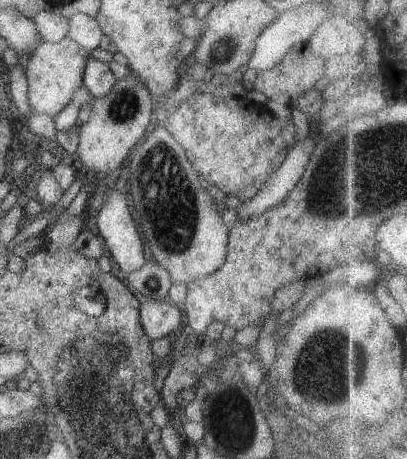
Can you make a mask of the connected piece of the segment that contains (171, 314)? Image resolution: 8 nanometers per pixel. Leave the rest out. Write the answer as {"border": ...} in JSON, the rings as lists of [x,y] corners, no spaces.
{"border":[[[168,300],[146,301],[140,304],[138,315],[139,324],[151,341],[169,334],[179,322],[183,326],[179,306]]]}

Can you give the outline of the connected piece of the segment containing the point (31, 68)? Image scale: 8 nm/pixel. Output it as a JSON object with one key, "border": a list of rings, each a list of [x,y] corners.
{"border":[[[62,38],[59,42],[40,42],[33,48],[33,52],[22,59],[24,75],[27,82],[27,100],[31,112],[55,116],[65,108],[65,104],[71,100],[73,92],[81,88],[81,76],[85,68],[85,60],[89,52],[73,42],[71,38]]]}

